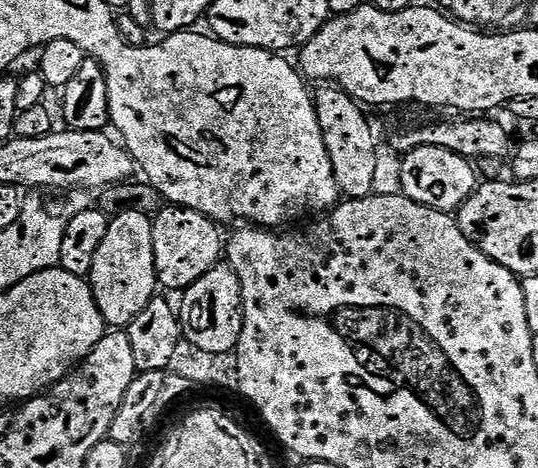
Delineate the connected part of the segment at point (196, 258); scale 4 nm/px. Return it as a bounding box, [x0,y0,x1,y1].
[152,207,222,291]

